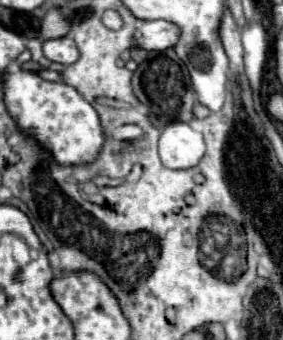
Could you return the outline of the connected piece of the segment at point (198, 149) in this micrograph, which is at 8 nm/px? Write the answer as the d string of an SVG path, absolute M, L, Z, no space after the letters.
M172 121L160 135L160 159L170 169L194 167L206 151L204 137L190 123Z

